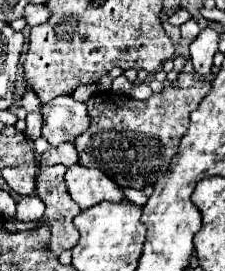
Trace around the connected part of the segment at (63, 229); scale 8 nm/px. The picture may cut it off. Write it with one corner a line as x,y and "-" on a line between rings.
54,165
40,171
36,179
36,193
46,205
46,213
42,215
40,223
50,223
52,237
48,247
60,255
66,249
72,249
78,243
78,229
74,227
72,219
80,213
80,207
68,195
64,185
66,167

